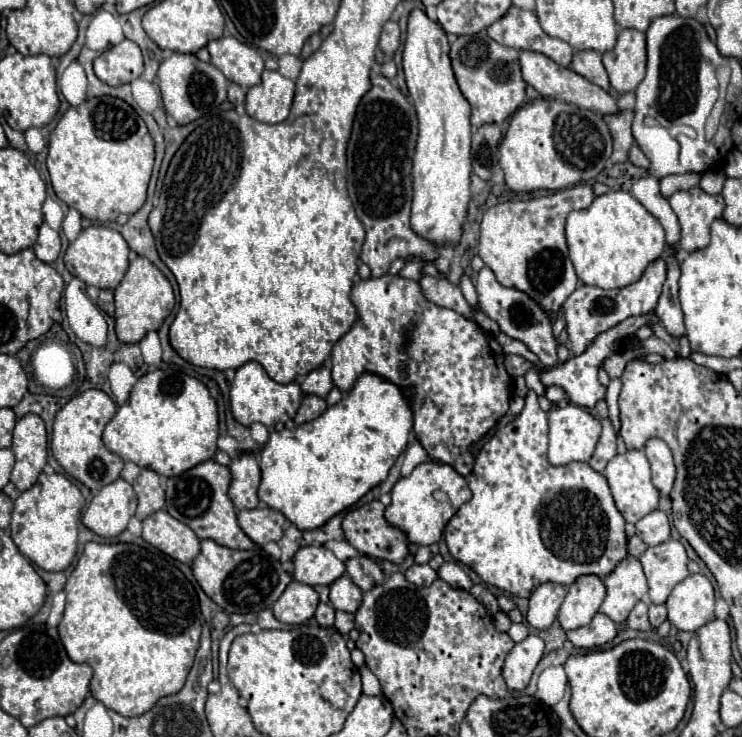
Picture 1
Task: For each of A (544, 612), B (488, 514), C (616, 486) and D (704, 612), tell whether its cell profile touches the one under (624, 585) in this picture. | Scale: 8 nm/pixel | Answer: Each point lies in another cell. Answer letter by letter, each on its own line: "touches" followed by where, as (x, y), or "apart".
A: apart
B: touches (615, 566)
C: apart
D: apart

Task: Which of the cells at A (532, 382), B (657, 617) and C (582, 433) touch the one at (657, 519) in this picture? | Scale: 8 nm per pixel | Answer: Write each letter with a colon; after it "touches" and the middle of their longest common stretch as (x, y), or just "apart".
A: apart
B: apart
C: apart

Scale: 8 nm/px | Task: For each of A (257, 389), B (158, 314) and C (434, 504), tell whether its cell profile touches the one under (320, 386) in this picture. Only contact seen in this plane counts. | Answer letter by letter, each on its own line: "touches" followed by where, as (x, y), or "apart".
A: touches (300, 387)
B: apart
C: apart

